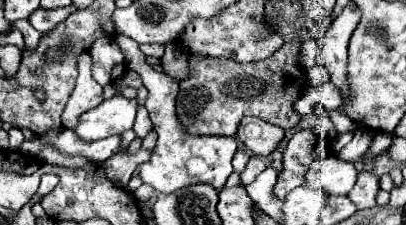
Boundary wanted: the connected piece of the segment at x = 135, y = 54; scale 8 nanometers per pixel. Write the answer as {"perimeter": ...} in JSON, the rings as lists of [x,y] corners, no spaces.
{"perimeter":[[[117,34],[115,40],[119,48],[125,52],[127,68],[135,70],[143,78],[143,86],[149,92],[145,108],[155,126],[155,132],[159,134],[159,140],[157,140],[157,146],[153,148],[151,158],[139,166],[141,180],[145,184],[151,184],[157,190],[165,190],[165,194],[191,186],[191,184],[211,184],[215,190],[221,190],[221,186],[227,182],[227,178],[233,172],[231,160],[235,154],[235,138],[183,134],[183,128],[179,126],[179,120],[175,118],[175,108],[173,108],[173,100],[177,98],[177,92],[179,92],[179,80],[171,76],[165,78],[161,70],[155,70],[153,66],[149,66],[137,42],[131,42],[131,38],[123,38],[123,34]]]}

